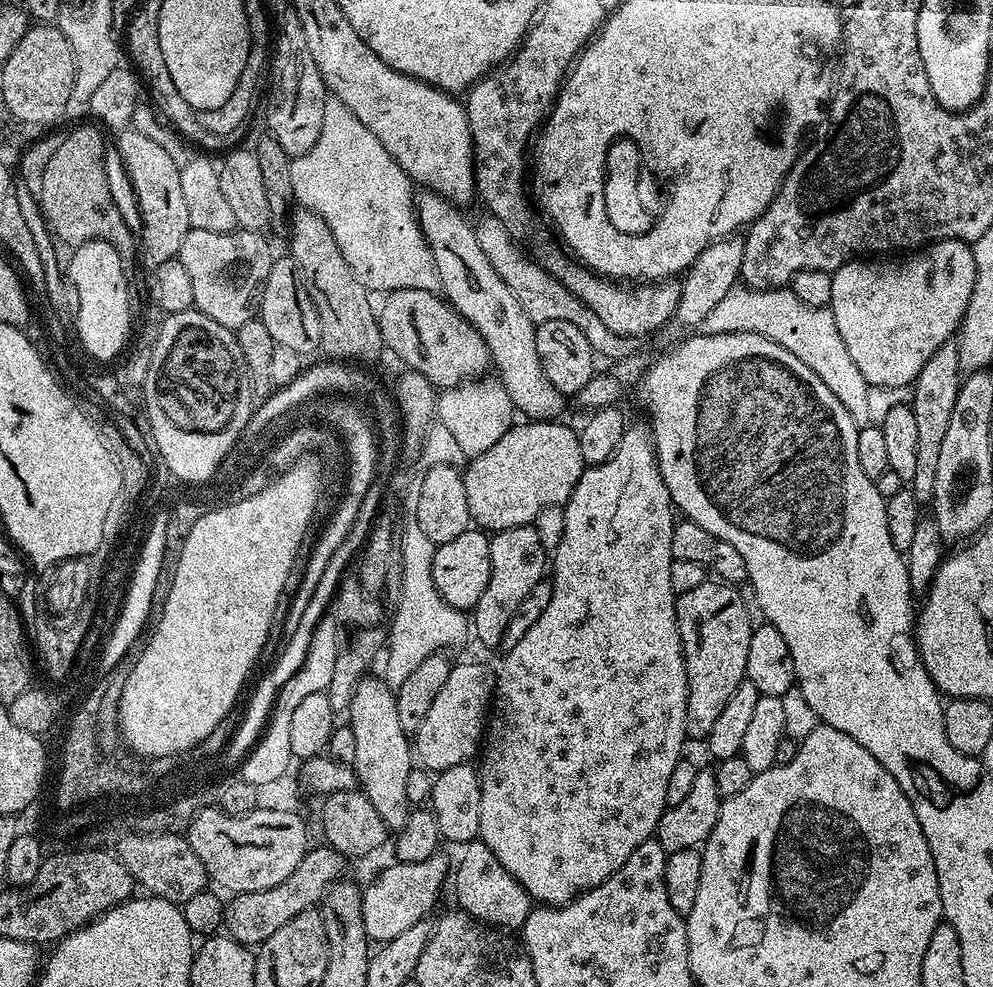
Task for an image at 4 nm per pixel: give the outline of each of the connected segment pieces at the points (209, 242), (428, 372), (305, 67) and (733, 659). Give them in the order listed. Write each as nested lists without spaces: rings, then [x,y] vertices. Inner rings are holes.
[[[188,229],[186,238],[182,238],[178,259],[190,273],[195,311],[206,314],[206,318],[214,318],[218,326],[233,330],[257,319],[260,291],[264,289],[266,274],[270,274],[274,259],[266,237],[259,232],[243,230],[213,234],[210,230]]]
[[[398,290],[383,297],[378,323],[384,347],[404,363],[405,369],[426,377],[437,390],[483,377],[490,368],[486,342],[469,320],[463,320],[447,300],[426,290]]]
[[[288,14],[284,20],[284,36],[277,40],[275,37],[270,74],[271,70],[276,105],[268,112],[267,131],[288,157],[304,156],[314,146],[314,142],[318,142],[318,134],[322,134],[322,118],[326,115],[326,102],[330,99],[330,93],[322,82],[322,74],[318,74],[318,65],[310,55],[302,22],[298,22],[294,14]]]
[[[706,582],[677,595],[676,625],[688,675],[686,733],[691,739],[693,736],[703,741],[714,730],[714,722],[722,715],[726,702],[730,702],[730,694],[746,678],[746,653],[750,651],[752,633],[750,619],[733,585]]]

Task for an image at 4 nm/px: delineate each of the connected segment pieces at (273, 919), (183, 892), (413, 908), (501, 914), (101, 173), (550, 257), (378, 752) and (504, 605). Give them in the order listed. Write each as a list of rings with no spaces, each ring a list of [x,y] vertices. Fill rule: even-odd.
[[[311,855],[304,856],[302,862],[298,862],[298,870],[294,870],[294,874],[286,878],[286,882],[278,882],[278,886],[270,886],[270,890],[235,893],[224,906],[223,931],[233,936],[240,944],[258,946],[263,940],[270,938],[274,930],[286,926],[290,918],[298,918],[298,914],[302,914],[308,908],[316,908],[323,901],[330,885],[345,875],[345,861],[340,858],[312,859]]]
[[[182,836],[179,840],[172,837],[160,839],[128,839],[121,844],[125,863],[135,873],[133,881],[144,887],[145,893],[160,896],[164,900],[177,906],[183,906],[187,900],[194,898],[194,894],[205,891],[210,881],[202,862],[198,862],[198,854],[188,845]]]
[[[444,854],[426,858],[426,862],[401,864],[392,862],[372,880],[369,888],[363,889],[362,918],[366,922],[366,934],[369,941],[385,942],[398,937],[404,930],[423,921],[436,904],[440,891],[444,888],[444,879],[450,876],[450,860]]]
[[[477,838],[459,849],[460,861],[454,864],[454,880],[456,876],[456,900],[459,911],[468,913],[481,924],[491,926],[496,930],[523,929],[526,918],[532,913],[534,901],[523,886],[516,881],[494,858],[494,850],[486,846],[483,840]]]
[[[80,124],[69,132],[57,131],[48,162],[18,162],[18,176],[30,188],[53,237],[62,238],[74,245],[84,244],[88,240],[105,240],[110,242],[110,246],[114,246],[114,250],[118,250],[118,258],[130,256],[130,264],[138,264],[138,240],[133,229],[132,232],[128,229],[128,224],[112,197],[108,164],[104,161],[104,136],[98,129]]]
[[[548,244],[544,248],[544,260],[542,267],[551,276],[555,276],[570,294],[577,296],[594,314],[598,314],[600,321],[619,336],[648,336],[656,332],[664,323],[671,321],[676,314],[676,307],[680,301],[680,284],[676,282],[664,282],[659,286],[644,282],[639,286],[628,287],[606,276],[597,276],[591,268],[585,268],[579,262],[573,262],[563,251],[559,252],[554,245]],[[572,263],[572,264],[571,264]],[[632,288],[632,289],[628,289]]]
[[[365,678],[354,690],[352,705],[346,716],[354,730],[354,765],[359,787],[367,796],[372,811],[386,822],[389,830],[399,830],[408,818],[410,805],[406,798],[406,778],[414,766],[414,748],[410,737],[398,726],[398,706],[393,689],[383,679]]]
[[[523,524],[495,533],[490,539],[490,582],[486,582],[482,598],[478,598],[475,608],[470,612],[470,628],[474,636],[486,647],[499,649],[514,610],[518,610],[526,594],[530,594],[530,590],[534,590],[534,586],[538,586],[538,582],[545,579],[545,576],[546,549],[535,527]]]

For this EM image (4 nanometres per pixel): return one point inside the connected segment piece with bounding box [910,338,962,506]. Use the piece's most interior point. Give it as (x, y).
(936, 387)

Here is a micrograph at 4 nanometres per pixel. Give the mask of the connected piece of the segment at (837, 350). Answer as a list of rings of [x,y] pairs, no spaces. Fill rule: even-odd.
[[[737,286],[706,314],[699,326],[699,331],[706,336],[714,334],[734,334],[735,332],[753,332],[762,334],[778,346],[786,346],[794,358],[806,362],[826,386],[830,386],[834,398],[846,406],[850,418],[854,418],[857,426],[867,425],[870,421],[870,409],[866,394],[870,387],[868,380],[862,378],[862,370],[850,358],[850,350],[846,350],[846,342],[842,342],[842,334],[838,334],[838,326],[834,322],[828,308],[811,308],[792,293],[791,287],[783,288],[750,288]]]

